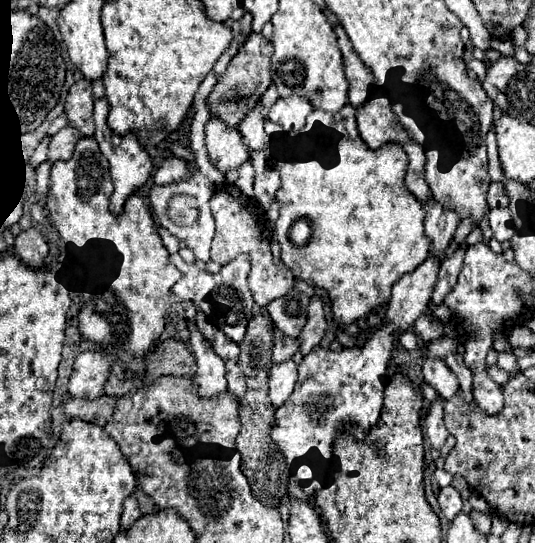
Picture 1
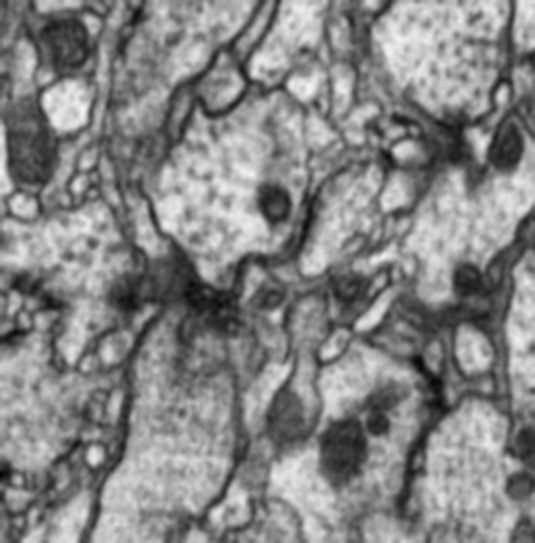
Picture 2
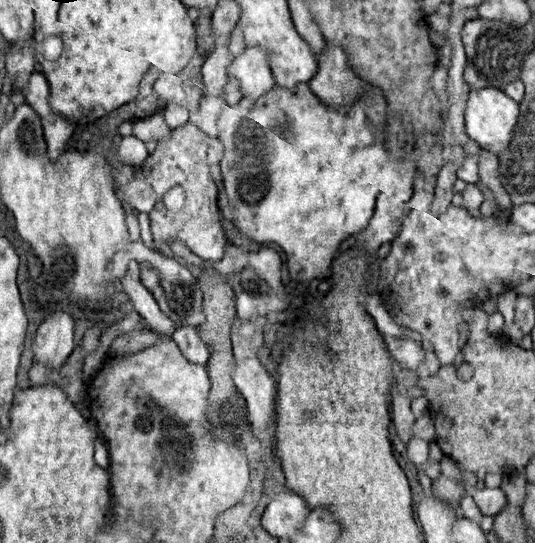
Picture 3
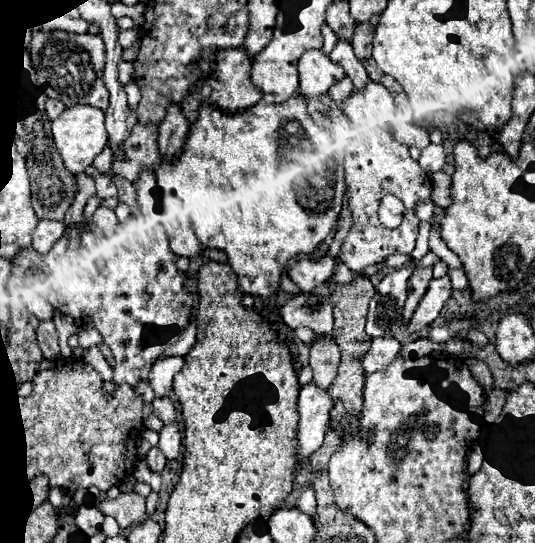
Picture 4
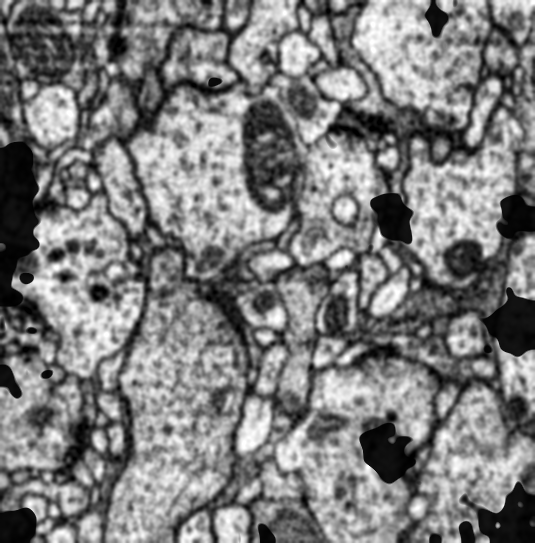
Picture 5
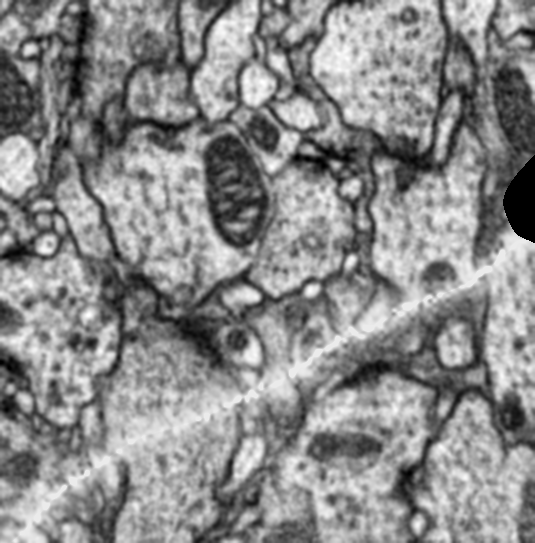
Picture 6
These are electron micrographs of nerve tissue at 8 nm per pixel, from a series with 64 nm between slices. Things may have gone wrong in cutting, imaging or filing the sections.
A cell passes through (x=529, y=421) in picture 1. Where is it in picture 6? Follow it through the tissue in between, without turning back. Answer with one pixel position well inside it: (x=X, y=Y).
(x=13, y=473)

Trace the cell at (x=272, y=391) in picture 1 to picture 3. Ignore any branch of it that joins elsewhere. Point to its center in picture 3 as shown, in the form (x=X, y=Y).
(x=250, y=377)

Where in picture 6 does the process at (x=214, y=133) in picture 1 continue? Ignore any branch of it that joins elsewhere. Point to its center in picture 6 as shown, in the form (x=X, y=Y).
(x=300, y=112)

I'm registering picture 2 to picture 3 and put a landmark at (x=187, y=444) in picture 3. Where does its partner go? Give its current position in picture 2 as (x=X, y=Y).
(x=332, y=443)

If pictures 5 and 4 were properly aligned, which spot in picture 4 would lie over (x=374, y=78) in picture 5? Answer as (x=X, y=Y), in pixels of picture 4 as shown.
(x=398, y=90)

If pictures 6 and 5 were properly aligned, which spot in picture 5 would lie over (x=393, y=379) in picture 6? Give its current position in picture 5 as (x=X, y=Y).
(x=401, y=362)

